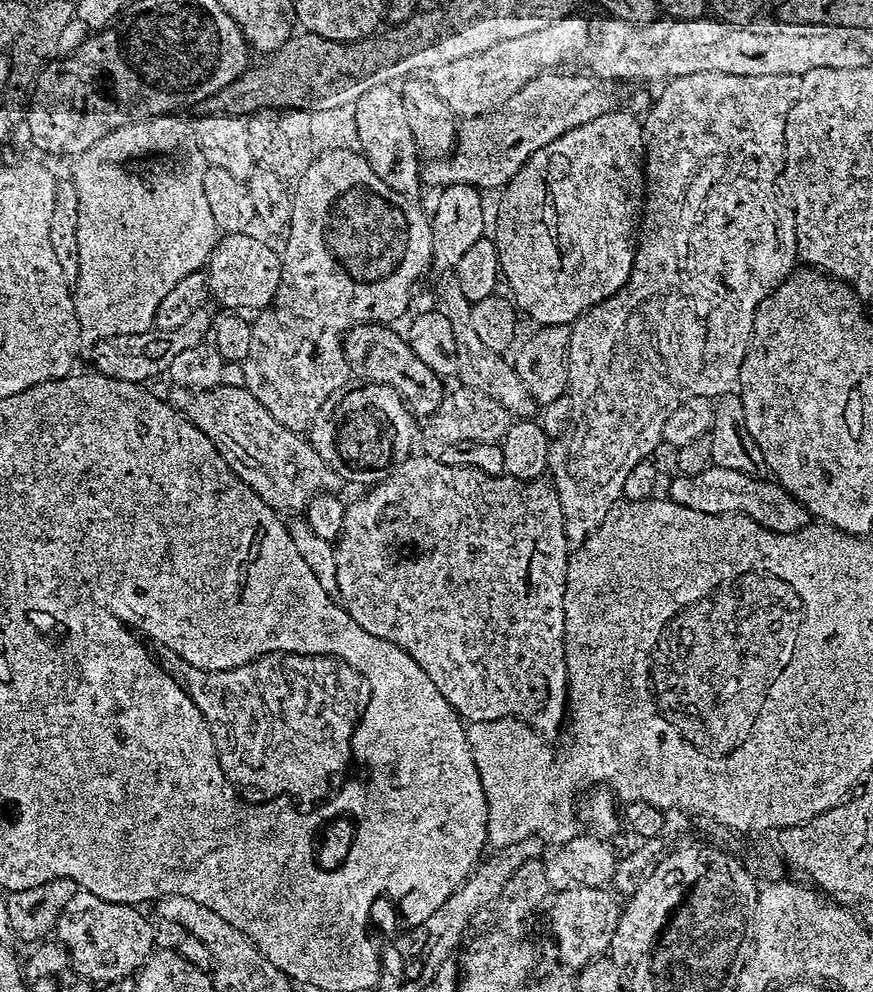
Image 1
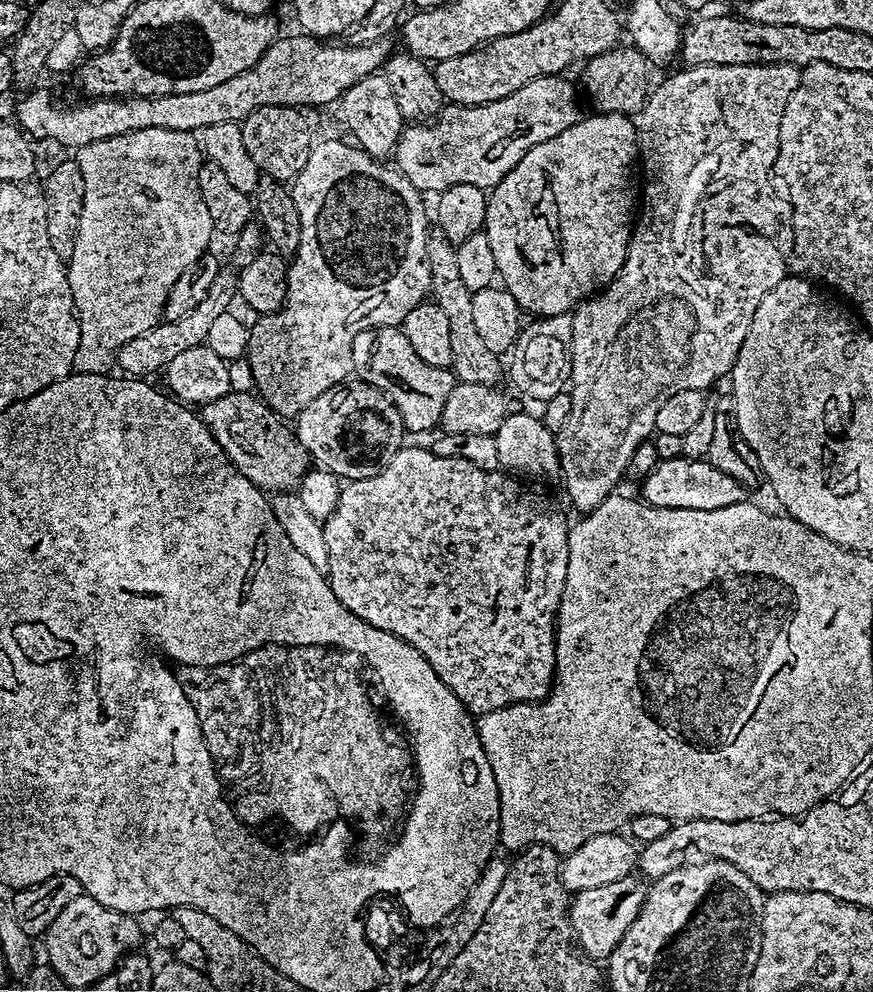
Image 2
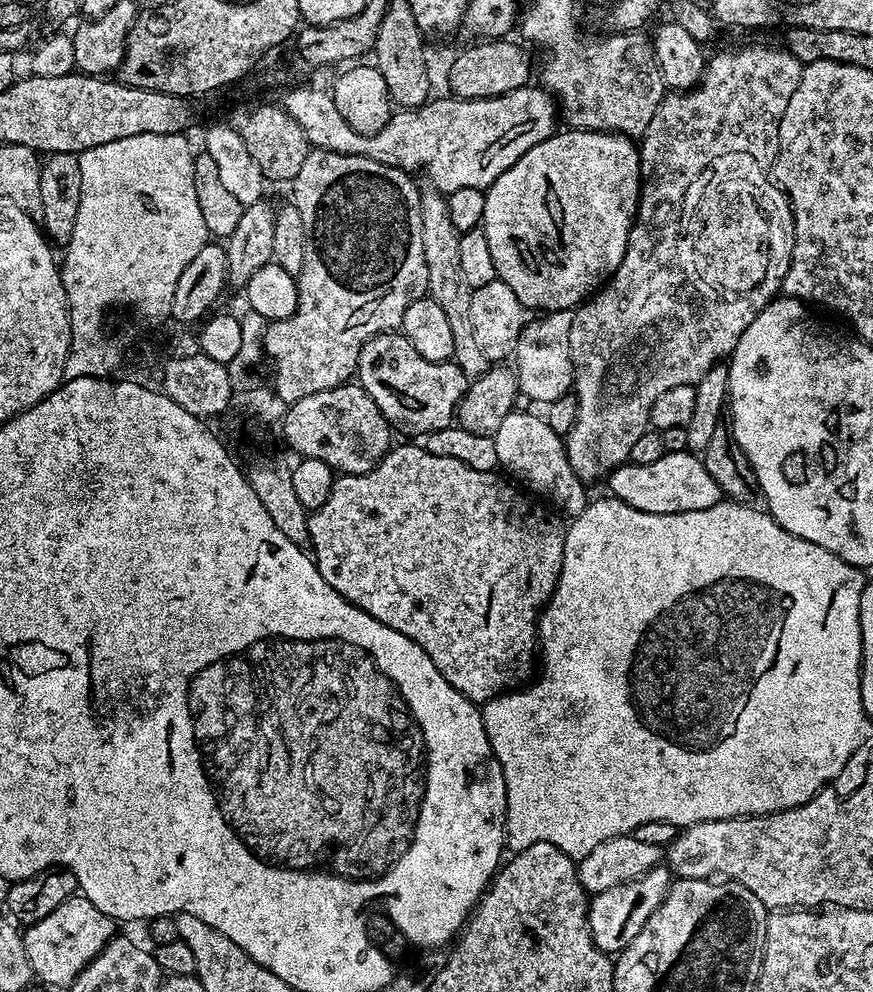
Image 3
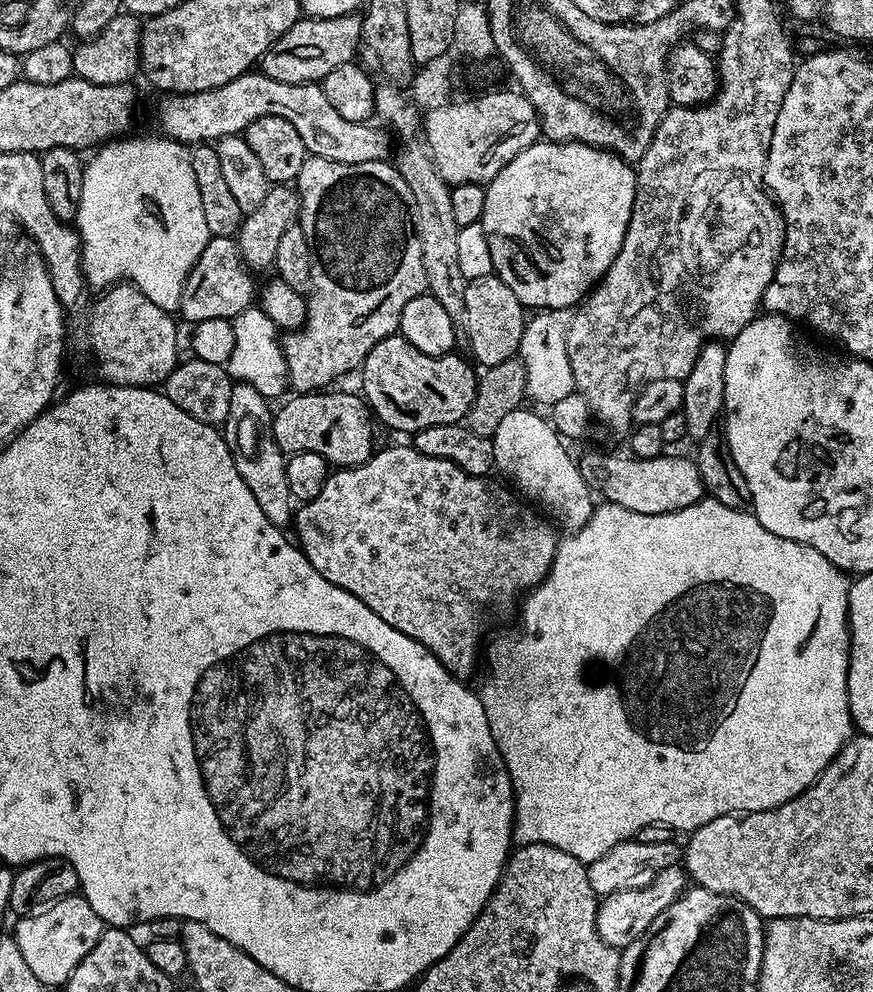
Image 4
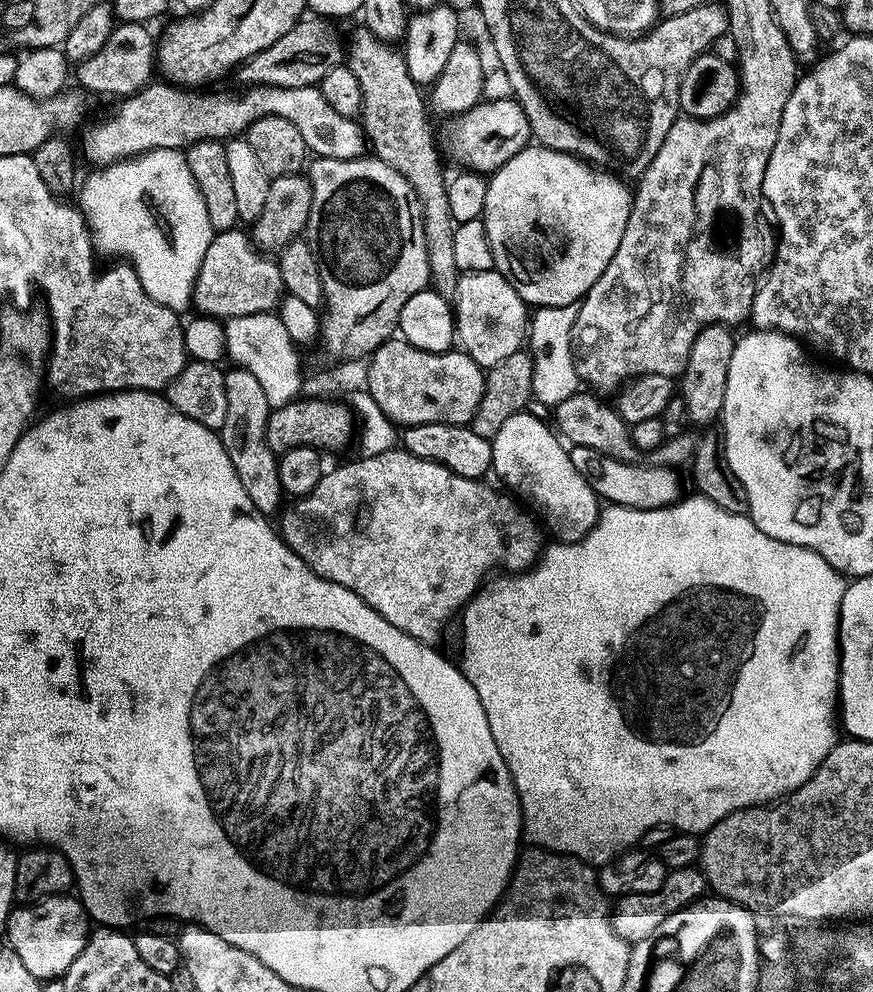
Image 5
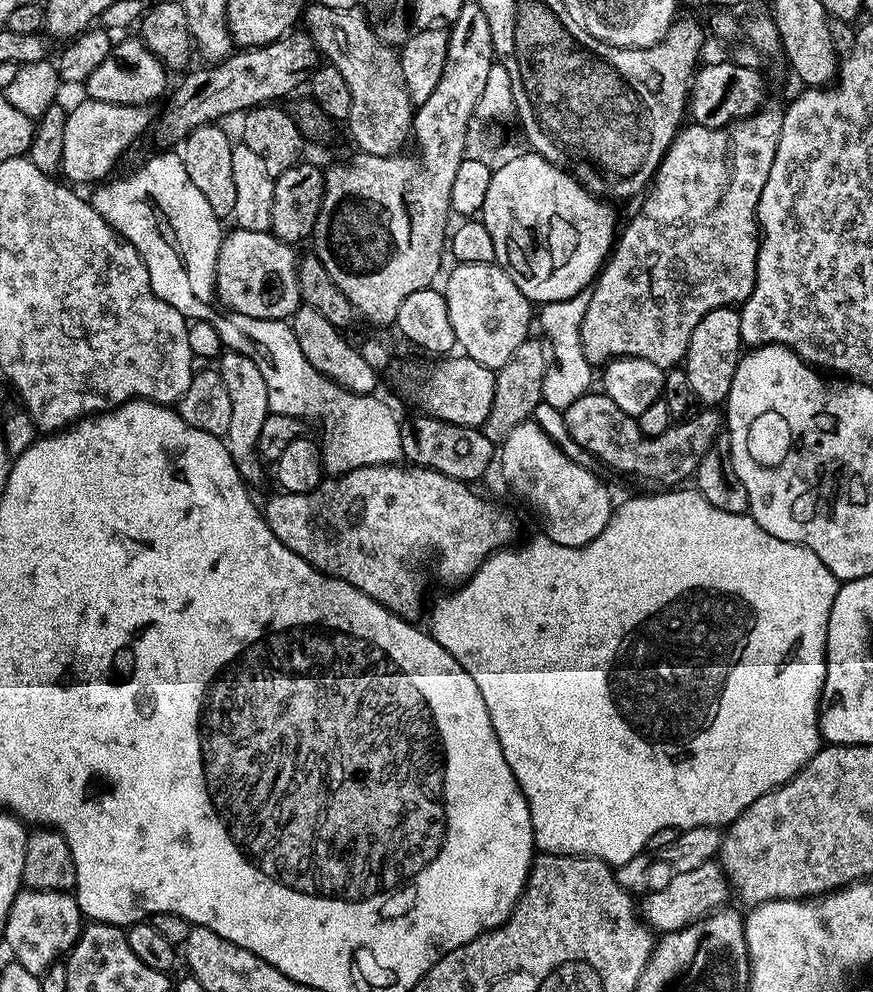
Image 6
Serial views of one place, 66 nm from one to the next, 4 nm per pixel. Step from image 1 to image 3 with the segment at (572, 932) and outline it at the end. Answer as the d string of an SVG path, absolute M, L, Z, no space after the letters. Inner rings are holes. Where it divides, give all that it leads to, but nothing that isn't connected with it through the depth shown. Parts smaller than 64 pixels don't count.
M657 866L636 880L618 886L610 886L610 890L595 893L588 902L588 925L596 945L609 954L623 952L627 944L634 942L638 930L642 930L642 926L646 926L650 914L654 914L654 910L658 910L658 906L666 898L668 889L672 887L673 883L674 880L669 869Z

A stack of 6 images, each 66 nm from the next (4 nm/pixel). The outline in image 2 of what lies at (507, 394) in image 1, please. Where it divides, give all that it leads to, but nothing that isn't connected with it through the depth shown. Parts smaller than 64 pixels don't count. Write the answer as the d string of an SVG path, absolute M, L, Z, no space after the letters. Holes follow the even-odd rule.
M436 230L429 235L426 242L426 254L430 262L430 296L434 303L446 313L446 319L450 321L450 354L452 355L451 371L455 379L461 384L491 384L499 385L500 379L505 379L506 368L500 365L501 357L494 351L486 347L486 342L478 335L478 330L474 327L474 302L472 292L462 283L462 277L458 270L458 254L455 245L444 237L444 233Z

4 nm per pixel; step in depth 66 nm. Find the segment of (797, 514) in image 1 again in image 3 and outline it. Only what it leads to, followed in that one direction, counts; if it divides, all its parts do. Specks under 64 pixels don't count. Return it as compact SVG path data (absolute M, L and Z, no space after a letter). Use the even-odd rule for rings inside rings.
M691 451L667 452L649 466L638 466L631 462L622 464L609 473L608 483L611 495L626 502L644 513L674 514L706 510L721 503L723 492L710 472L706 470L703 461Z

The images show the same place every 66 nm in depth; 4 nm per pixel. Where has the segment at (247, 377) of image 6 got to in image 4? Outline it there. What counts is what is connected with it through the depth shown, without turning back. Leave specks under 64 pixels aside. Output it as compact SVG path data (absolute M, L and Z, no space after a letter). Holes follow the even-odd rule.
M243 382L233 383L229 413L226 414L222 423L222 431L226 446L234 458L234 466L238 466L238 474L242 474L242 482L246 482L246 486L250 486L258 506L262 506L262 514L266 514L266 518L270 518L270 522L274 522L281 530L284 530L287 529L287 524L289 527L293 523L294 501L290 490L290 482L286 482L286 466L288 465L286 453L280 449L278 442L274 442L272 437L274 412L271 407L268 409L268 404L270 404L269 397L258 394L258 390L254 386Z

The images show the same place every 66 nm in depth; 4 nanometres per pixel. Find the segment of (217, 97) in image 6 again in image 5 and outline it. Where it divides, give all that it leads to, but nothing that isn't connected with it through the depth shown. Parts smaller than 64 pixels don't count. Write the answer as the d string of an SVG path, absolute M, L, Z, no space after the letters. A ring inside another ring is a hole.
M301 18L293 28L286 30L286 34L282 34L282 38L278 38L278 42L274 42L274 46L266 46L266 50L241 64L238 69L241 85L265 84L287 88L311 88L328 77L333 68L339 67L346 56L346 48L344 44L340 45L339 34L328 25L331 23L327 19L308 19Z

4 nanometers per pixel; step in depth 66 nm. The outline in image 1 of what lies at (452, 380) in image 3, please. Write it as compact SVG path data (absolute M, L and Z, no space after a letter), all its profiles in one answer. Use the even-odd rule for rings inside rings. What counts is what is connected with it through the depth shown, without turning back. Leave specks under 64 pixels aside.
M380 322L364 323L356 324L346 333L344 353L351 375L364 382L389 385L403 397L413 415L427 418L444 397L445 383L414 354L407 339L390 328L393 327Z

